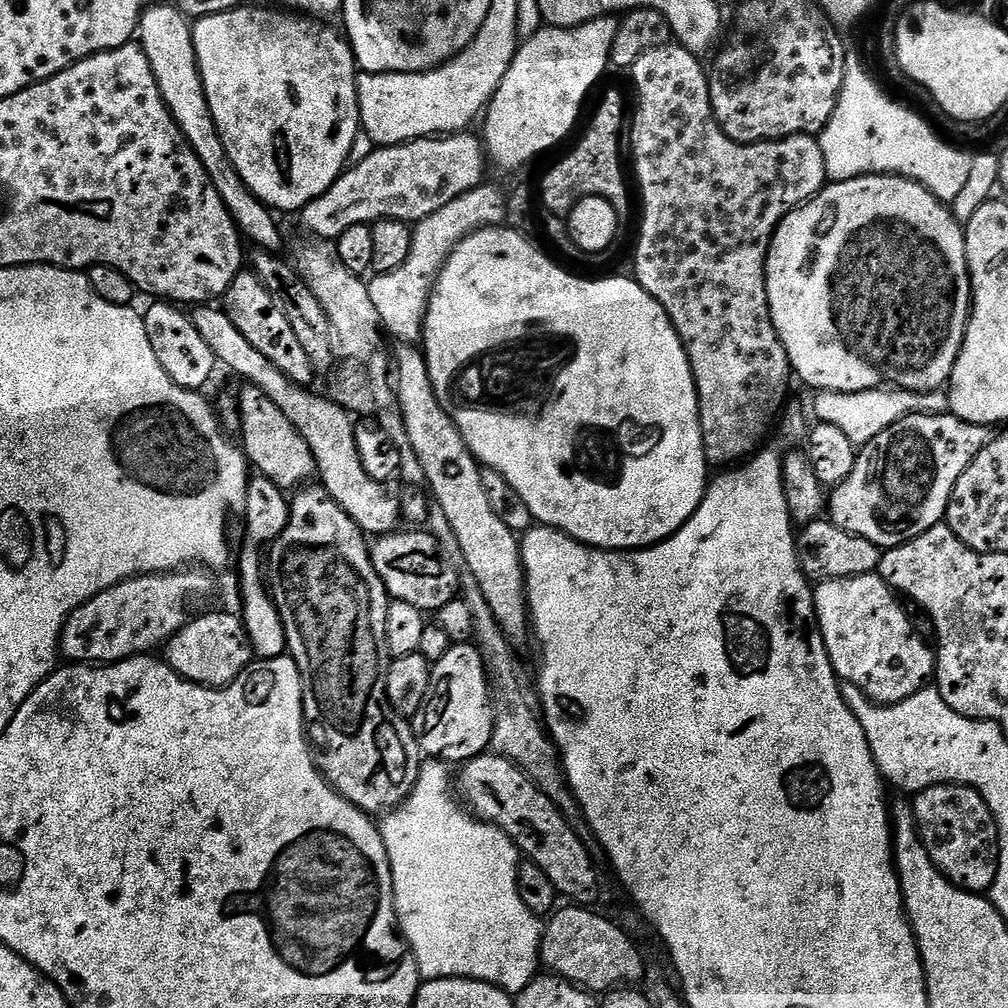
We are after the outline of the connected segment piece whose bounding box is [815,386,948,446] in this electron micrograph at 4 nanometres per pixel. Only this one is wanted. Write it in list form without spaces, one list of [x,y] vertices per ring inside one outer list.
[[[891,387],[871,388],[861,392],[821,392],[817,391],[816,396],[816,417],[822,424],[838,426],[846,438],[857,446],[862,446],[898,422],[911,412],[931,412],[933,414],[944,414],[948,412],[948,393],[944,390],[937,390],[931,395],[917,394],[903,390],[893,390]]]

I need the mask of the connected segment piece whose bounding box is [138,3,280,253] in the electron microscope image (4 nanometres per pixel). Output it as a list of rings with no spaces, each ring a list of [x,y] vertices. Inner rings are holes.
[[[171,3],[155,4],[145,8],[144,13],[140,15],[138,43],[144,49],[146,58],[154,70],[154,78],[164,99],[164,105],[167,106],[168,113],[172,115],[176,125],[180,127],[186,142],[194,150],[198,162],[202,162],[206,174],[212,180],[214,190],[218,190],[241,237],[245,241],[253,240],[257,249],[275,253],[276,247],[280,244],[280,228],[275,220],[277,217],[273,209],[263,204],[242,182],[214,126],[214,118],[210,114],[210,106],[206,102],[204,93],[204,83],[200,77],[200,67],[196,64],[192,24],[189,17]]]

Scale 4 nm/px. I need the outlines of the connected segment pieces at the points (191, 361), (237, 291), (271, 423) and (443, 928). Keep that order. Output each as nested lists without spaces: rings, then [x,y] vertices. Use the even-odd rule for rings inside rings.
[[[152,302],[142,315],[146,326],[146,338],[150,338],[150,346],[154,346],[154,354],[158,354],[158,362],[162,362],[162,370],[170,374],[170,378],[178,386],[193,390],[203,389],[203,384],[218,368],[215,354],[206,346],[202,334],[192,325],[191,319],[179,312],[181,309],[172,302]]]
[[[251,270],[237,272],[236,277],[230,282],[228,291],[222,297],[222,307],[230,322],[238,326],[238,331],[244,335],[246,342],[250,342],[250,346],[254,346],[254,350],[264,354],[271,364],[295,384],[311,385],[314,371],[310,359],[306,356],[306,351],[302,350],[302,345],[291,330],[285,314],[276,305],[274,298],[270,298],[266,286],[262,286],[255,272]]]
[[[244,386],[238,395],[238,407],[240,410],[240,427],[238,435],[244,439],[242,451],[251,467],[259,475],[272,480],[280,489],[297,489],[303,482],[317,475],[314,454],[310,446],[302,438],[299,430],[270,402],[270,398],[264,396],[262,390],[251,386]]]
[[[435,758],[425,759],[421,763],[420,773],[416,779],[416,785],[412,787],[412,793],[397,808],[391,809],[383,817],[384,824],[382,820],[379,825],[386,846],[386,854],[390,858],[392,867],[392,889],[396,899],[398,928],[404,939],[407,940],[408,947],[414,954],[416,965],[424,980],[445,980],[451,976],[461,976],[463,980],[481,980],[487,984],[495,984],[506,993],[519,994],[538,975],[540,937],[542,935],[541,917],[535,916],[518,894],[518,870],[522,863],[522,853],[515,842],[499,826],[487,819],[477,818],[467,807],[462,806],[461,801],[454,795],[454,780],[451,775],[448,777],[448,768],[447,763]]]

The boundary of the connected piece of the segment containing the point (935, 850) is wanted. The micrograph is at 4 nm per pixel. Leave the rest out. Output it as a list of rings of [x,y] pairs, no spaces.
[[[933,784],[915,793],[911,806],[916,814],[920,840],[936,869],[955,888],[977,894],[987,893],[998,874],[1000,828],[996,824],[996,815],[976,789],[966,784]]]

